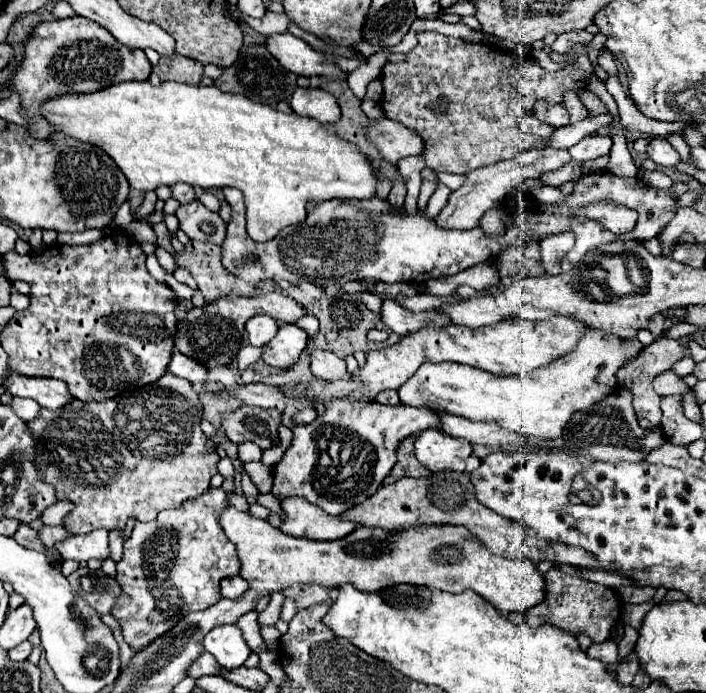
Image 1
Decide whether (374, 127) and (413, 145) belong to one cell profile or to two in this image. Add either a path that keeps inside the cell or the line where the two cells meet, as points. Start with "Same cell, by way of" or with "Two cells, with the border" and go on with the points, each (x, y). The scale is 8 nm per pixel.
Same cell, by way of (394, 131)

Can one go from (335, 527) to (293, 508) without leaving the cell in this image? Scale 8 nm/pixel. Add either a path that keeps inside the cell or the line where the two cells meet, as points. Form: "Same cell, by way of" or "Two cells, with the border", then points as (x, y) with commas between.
Same cell, by way of (312, 524)

